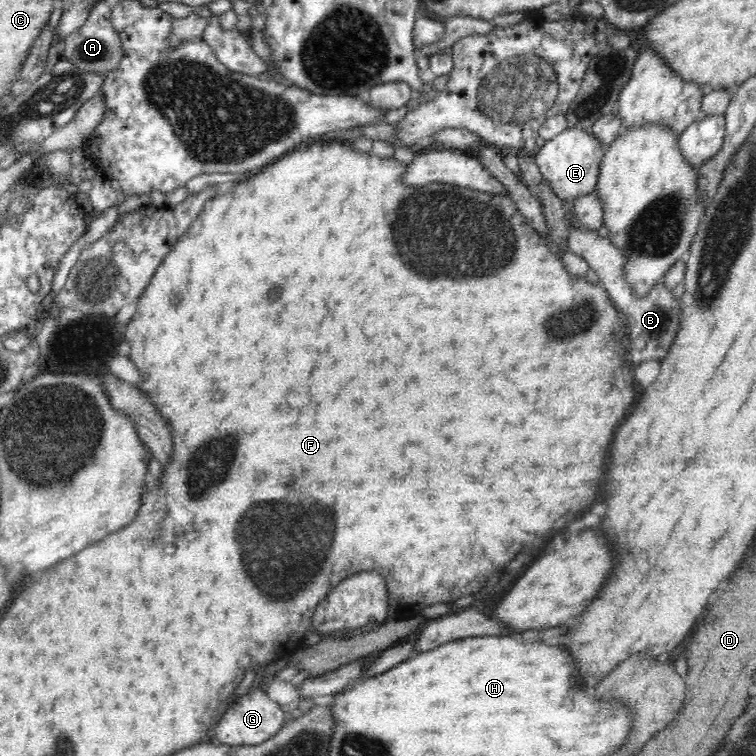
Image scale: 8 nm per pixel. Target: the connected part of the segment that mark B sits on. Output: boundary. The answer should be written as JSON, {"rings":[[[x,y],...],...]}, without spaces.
{"rings":[[[569,225],[569,243],[568,250],[574,254],[581,256],[598,275],[600,284],[604,286],[612,299],[615,307],[620,310],[623,315],[624,322],[629,326],[628,342],[626,343],[628,352],[628,360],[630,365],[638,366],[645,360],[652,358],[660,360],[666,356],[674,334],[680,326],[679,300],[672,297],[672,291],[662,285],[662,281],[643,297],[638,297],[630,285],[624,281],[622,264],[624,264],[624,255],[620,249],[616,249],[608,237],[600,237],[597,231],[586,231],[586,229],[574,229]]]}

